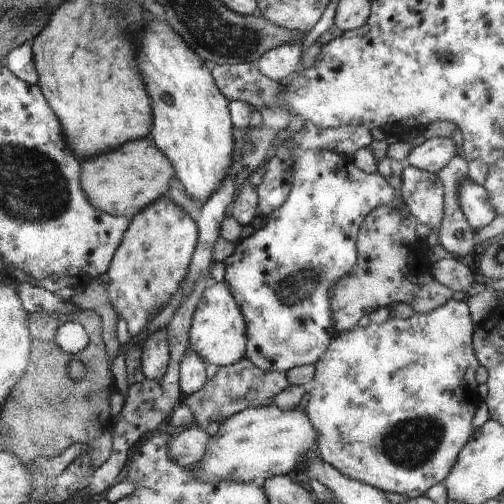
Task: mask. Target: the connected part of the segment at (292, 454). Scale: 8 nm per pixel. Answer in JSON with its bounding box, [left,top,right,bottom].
[195,404,319,488]

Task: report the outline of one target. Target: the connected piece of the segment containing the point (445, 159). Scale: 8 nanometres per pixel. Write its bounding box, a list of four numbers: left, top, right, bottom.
[404,137,456,174]

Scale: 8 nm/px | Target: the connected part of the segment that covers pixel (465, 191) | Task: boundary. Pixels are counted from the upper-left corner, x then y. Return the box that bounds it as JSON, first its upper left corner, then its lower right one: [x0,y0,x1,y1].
[458,179,496,232]

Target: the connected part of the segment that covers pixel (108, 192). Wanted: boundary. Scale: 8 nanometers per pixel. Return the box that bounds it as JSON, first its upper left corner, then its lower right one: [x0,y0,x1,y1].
[84,136,179,221]

